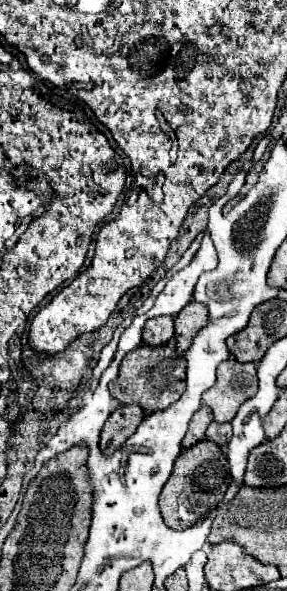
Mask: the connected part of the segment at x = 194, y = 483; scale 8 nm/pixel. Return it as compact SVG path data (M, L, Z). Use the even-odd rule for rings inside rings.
M202 439L194 447L184 449L178 455L174 471L160 493L160 511L166 525L172 529L186 529L204 519L206 513L210 513L210 509L214 509L224 499L230 479L228 461L216 443Z

